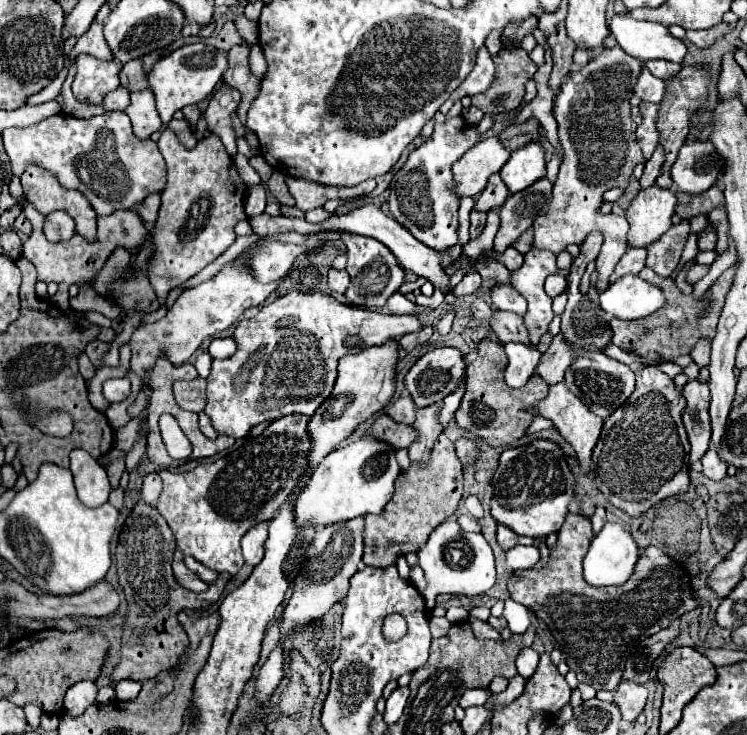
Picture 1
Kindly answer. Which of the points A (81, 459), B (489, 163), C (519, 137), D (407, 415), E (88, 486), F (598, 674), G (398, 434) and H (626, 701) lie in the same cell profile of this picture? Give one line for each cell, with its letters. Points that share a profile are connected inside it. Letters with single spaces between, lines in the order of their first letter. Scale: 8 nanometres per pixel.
A E
B
C
D
F
G
H

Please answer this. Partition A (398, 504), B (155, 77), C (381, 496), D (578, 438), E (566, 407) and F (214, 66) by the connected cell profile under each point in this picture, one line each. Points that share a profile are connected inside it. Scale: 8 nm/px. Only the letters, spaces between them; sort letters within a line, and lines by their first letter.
A
B F
C
D E

